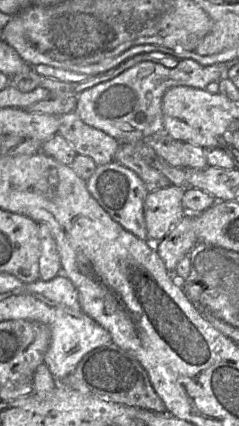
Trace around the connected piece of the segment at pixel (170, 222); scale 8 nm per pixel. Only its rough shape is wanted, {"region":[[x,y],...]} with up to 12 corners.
{"region":[[185,188],[147,194],[147,240],[160,241],[186,214]]}

